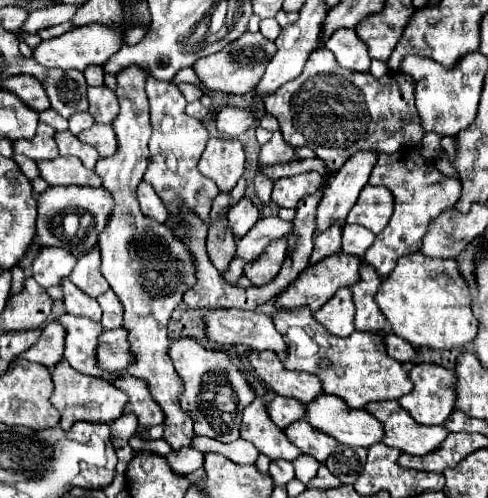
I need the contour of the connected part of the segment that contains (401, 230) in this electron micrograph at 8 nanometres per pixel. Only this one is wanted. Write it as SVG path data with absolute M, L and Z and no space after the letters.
M415 146L415 148L397 150L397 154L381 154L377 166L369 176L369 184L385 186L395 196L395 212L389 220L389 226L385 226L385 230L377 234L371 250L365 254L365 262L369 262L383 278L387 278L393 272L393 266L397 264L397 258L421 252L421 242L431 222L439 214L451 210L459 200L461 182L453 176L441 174L437 166L431 160L427 160L421 154L421 150Z

